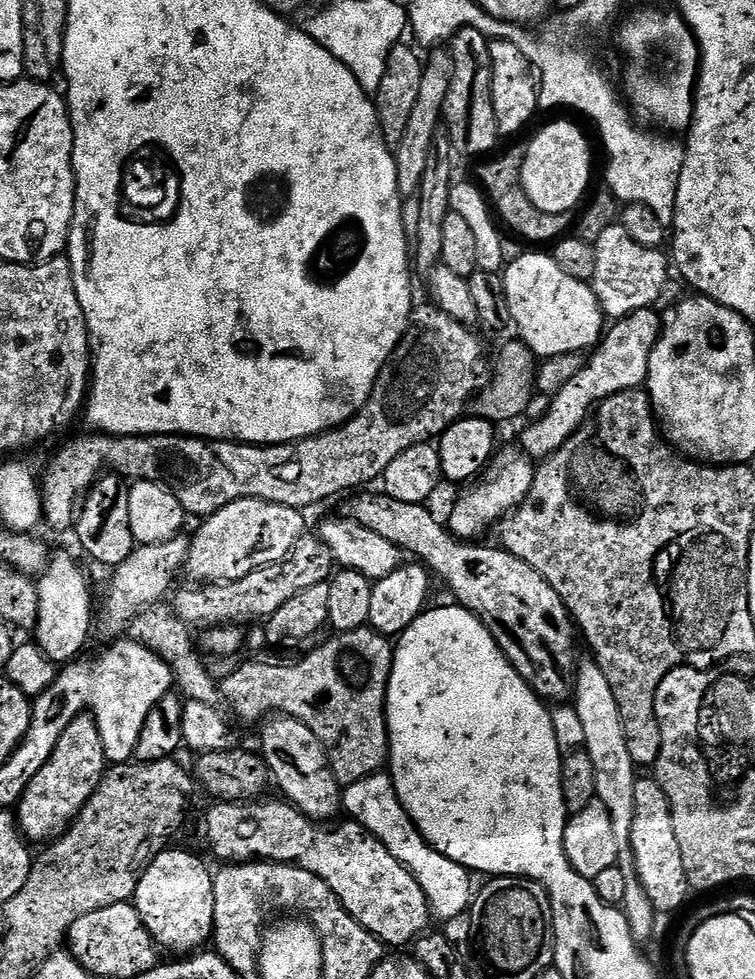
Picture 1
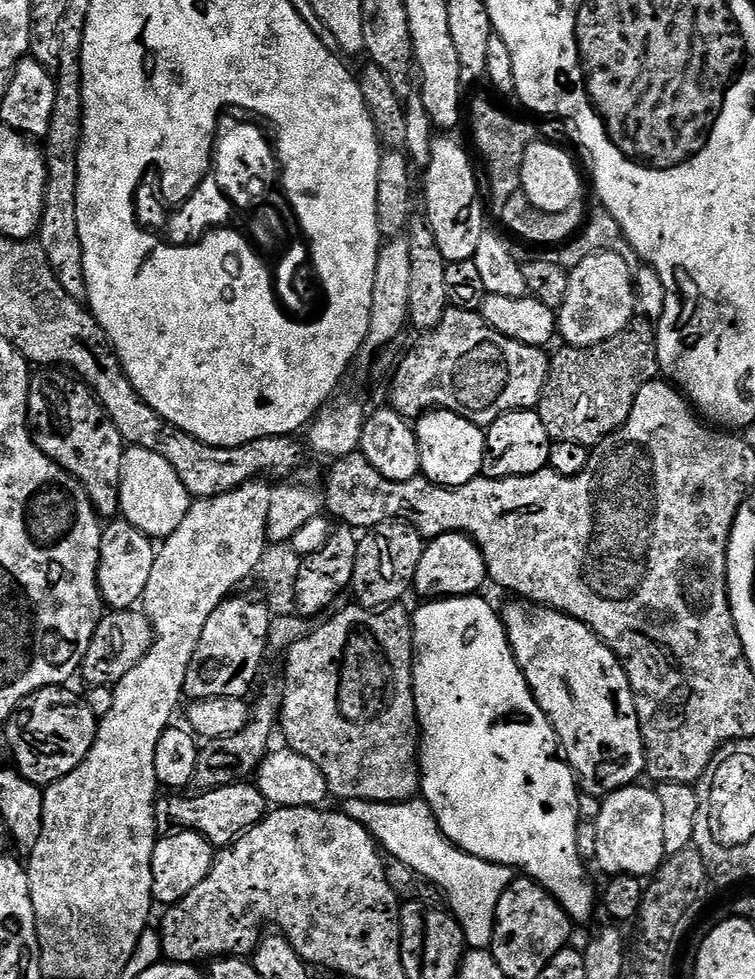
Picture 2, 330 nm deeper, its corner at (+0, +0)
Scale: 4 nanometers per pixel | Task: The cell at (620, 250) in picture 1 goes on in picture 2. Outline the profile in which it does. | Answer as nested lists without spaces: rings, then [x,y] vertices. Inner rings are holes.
[[[619,251],[599,252],[586,258],[571,269],[566,298],[558,309],[558,332],[563,343],[573,348],[589,348],[592,344],[610,338],[633,315],[636,308],[636,288],[632,285],[632,272],[619,256]]]

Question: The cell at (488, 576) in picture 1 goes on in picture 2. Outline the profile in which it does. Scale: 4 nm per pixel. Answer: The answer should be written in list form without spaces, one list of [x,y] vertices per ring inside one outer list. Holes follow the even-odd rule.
[[[516,602],[520,604],[508,604],[502,608],[502,619],[504,622],[504,630],[508,634],[508,645],[512,648],[514,658],[518,662],[518,666],[522,670],[522,674],[526,678],[526,682],[530,686],[530,690],[534,694],[534,698],[538,702],[538,706],[546,714],[548,721],[552,723],[552,729],[556,732],[556,739],[559,747],[562,749],[563,759],[566,761],[569,768],[576,773],[576,779],[579,787],[584,788],[590,795],[595,798],[603,798],[608,793],[626,788],[637,783],[636,780],[641,775],[645,775],[644,767],[644,739],[642,738],[642,730],[638,722],[638,714],[636,713],[636,699],[632,693],[632,687],[628,681],[628,675],[624,669],[623,663],[610,650],[610,646],[601,640],[598,633],[587,628],[581,620],[576,620],[573,616],[568,616],[564,612],[557,612],[555,608],[547,606],[537,606],[532,602]]]

